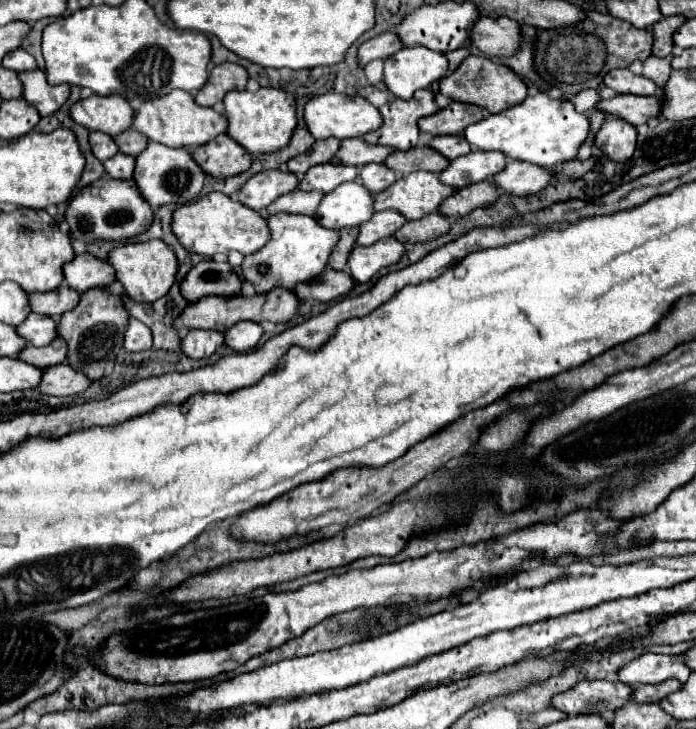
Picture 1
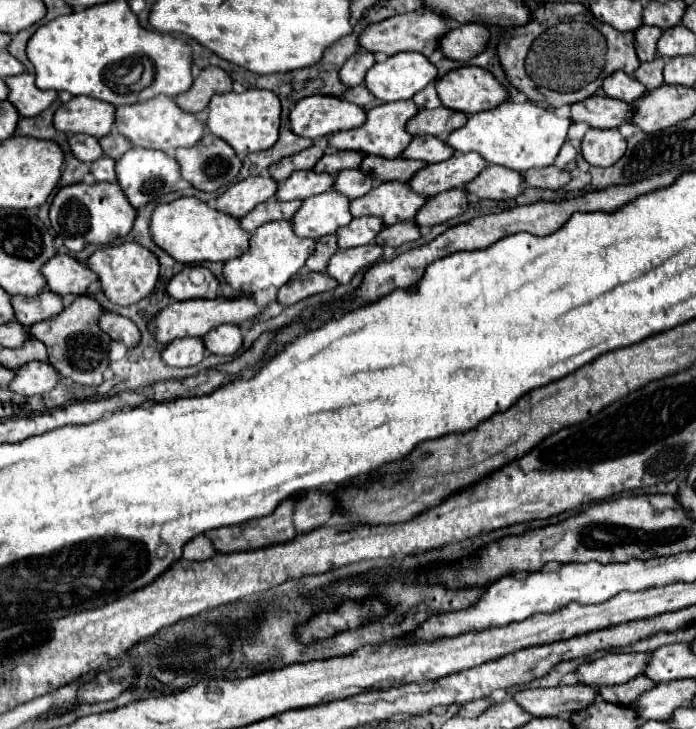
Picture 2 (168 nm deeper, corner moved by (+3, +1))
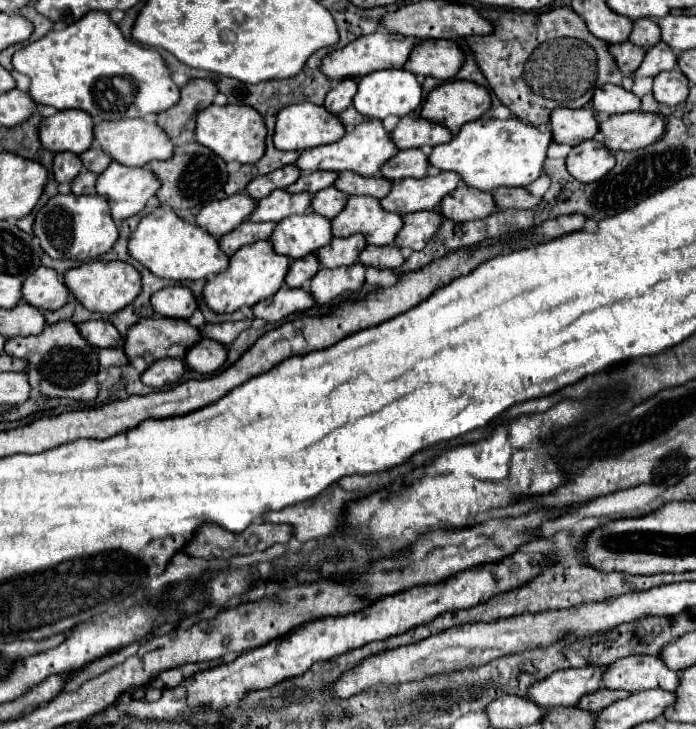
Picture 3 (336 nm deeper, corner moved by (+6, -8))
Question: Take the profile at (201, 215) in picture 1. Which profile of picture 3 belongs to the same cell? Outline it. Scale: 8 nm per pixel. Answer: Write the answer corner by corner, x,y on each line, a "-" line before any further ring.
155,208
151,214
143,216
137,224
135,232
129,238
129,254
141,262
149,272
157,278
173,280
173,282
187,282
187,280
207,280
223,272
229,264
229,258
223,256
217,238
207,236
203,228
181,220
169,208

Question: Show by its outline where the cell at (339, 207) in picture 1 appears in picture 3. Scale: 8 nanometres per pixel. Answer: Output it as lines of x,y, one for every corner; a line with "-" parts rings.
315,212
289,216
281,220
273,234
269,236
273,250
291,260
315,252
317,248
329,244
329,240
331,240
329,220
317,216

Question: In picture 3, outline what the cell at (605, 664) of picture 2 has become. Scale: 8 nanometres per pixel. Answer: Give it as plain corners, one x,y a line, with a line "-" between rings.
569,668
569,670
557,670
545,680
539,680
527,690
527,698
533,700
537,706
549,710
555,706
575,706
577,700
589,692
595,692
601,688
601,672
605,668

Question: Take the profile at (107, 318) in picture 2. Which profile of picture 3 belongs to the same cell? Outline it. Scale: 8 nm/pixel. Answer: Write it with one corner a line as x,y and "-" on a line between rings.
87,320
87,322
77,324
77,330
81,332
81,338
87,340
91,346
97,346
97,348
117,348
117,346
123,346
123,338
117,332
117,328
113,328
111,322

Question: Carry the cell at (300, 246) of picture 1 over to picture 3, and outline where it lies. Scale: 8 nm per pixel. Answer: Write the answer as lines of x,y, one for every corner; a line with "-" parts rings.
259,240
255,244
247,244
245,248
239,248
229,258
229,268
211,278
203,288
203,302
207,308
211,308
217,314
231,314
239,310
241,306
253,306
269,296
273,296
285,280
285,274
289,270
289,260
283,256
277,256
273,248
269,248
269,242

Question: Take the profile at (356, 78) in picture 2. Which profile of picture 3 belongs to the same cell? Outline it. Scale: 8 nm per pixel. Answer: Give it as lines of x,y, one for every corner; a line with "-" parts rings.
341,80
341,82
335,82
329,90
329,94
325,96
325,108
331,112
331,114
341,114
353,100
357,92
357,82
355,80

